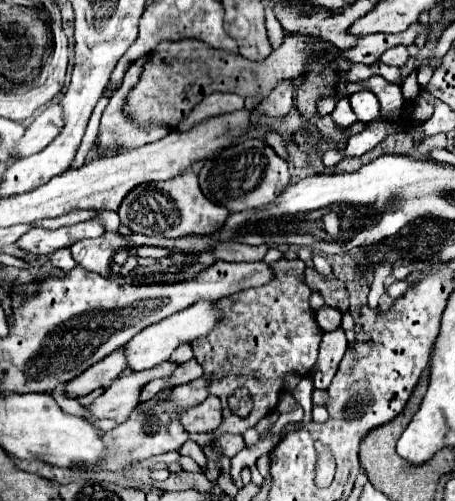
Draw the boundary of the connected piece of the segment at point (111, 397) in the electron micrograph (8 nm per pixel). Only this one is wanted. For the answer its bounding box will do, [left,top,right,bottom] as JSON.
[91,361,177,421]

